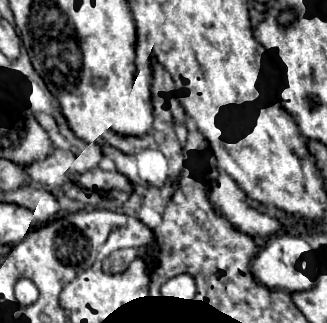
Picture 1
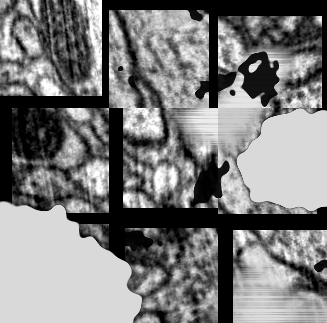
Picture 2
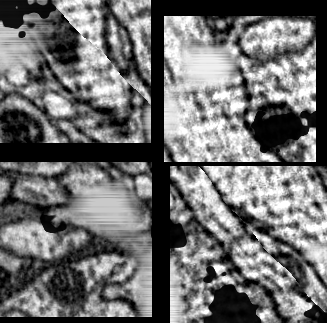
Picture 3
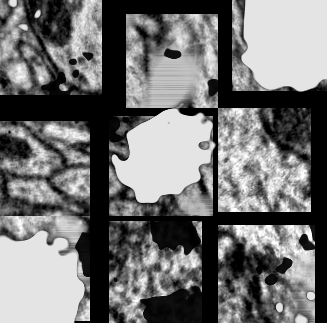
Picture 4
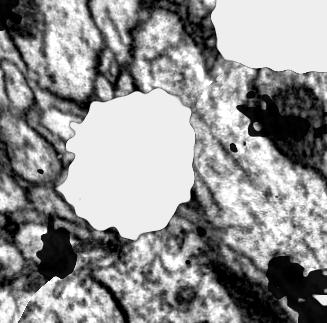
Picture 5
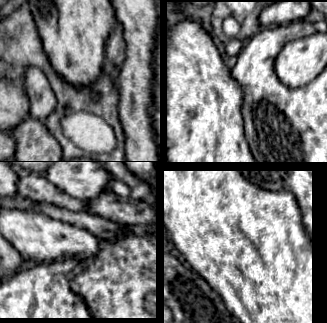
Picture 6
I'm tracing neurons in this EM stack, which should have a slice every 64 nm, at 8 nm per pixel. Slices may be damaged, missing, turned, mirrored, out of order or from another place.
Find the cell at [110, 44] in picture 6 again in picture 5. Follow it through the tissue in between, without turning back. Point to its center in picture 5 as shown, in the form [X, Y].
[108, 66]

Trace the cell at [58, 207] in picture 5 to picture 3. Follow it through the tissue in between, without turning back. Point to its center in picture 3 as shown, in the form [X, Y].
[45, 192]

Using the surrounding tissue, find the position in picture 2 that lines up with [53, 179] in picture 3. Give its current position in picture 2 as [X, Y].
[74, 172]

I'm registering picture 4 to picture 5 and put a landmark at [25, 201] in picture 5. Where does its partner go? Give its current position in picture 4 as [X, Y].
[22, 195]

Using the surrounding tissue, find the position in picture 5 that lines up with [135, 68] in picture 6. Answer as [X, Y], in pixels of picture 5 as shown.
[124, 76]

